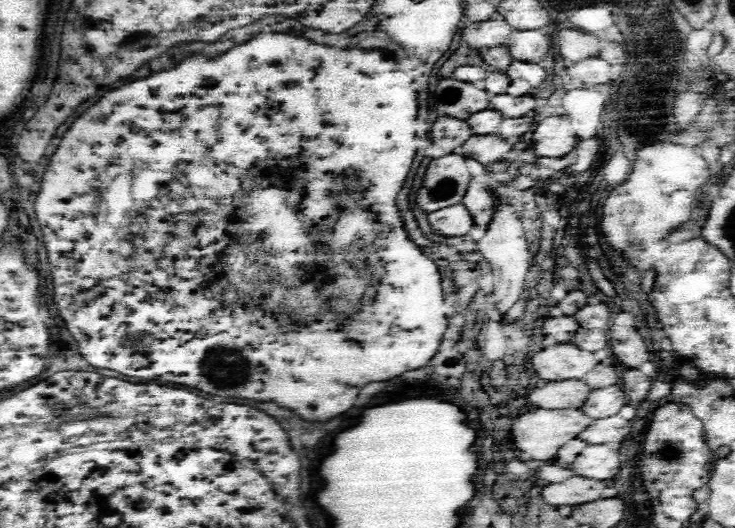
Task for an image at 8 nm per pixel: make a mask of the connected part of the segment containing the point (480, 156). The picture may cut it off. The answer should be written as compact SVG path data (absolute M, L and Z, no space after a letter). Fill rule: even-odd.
M472 136L462 146L464 158L474 158L474 160L482 162L484 166L492 166L496 162L506 162L510 158L512 150L514 150L514 144L504 140L502 136Z

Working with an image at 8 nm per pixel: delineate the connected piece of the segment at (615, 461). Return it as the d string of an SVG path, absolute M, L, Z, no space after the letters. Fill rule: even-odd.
M592 444L578 454L578 458L570 464L570 470L576 476L610 480L620 472L620 458L618 452L608 448L606 444Z

